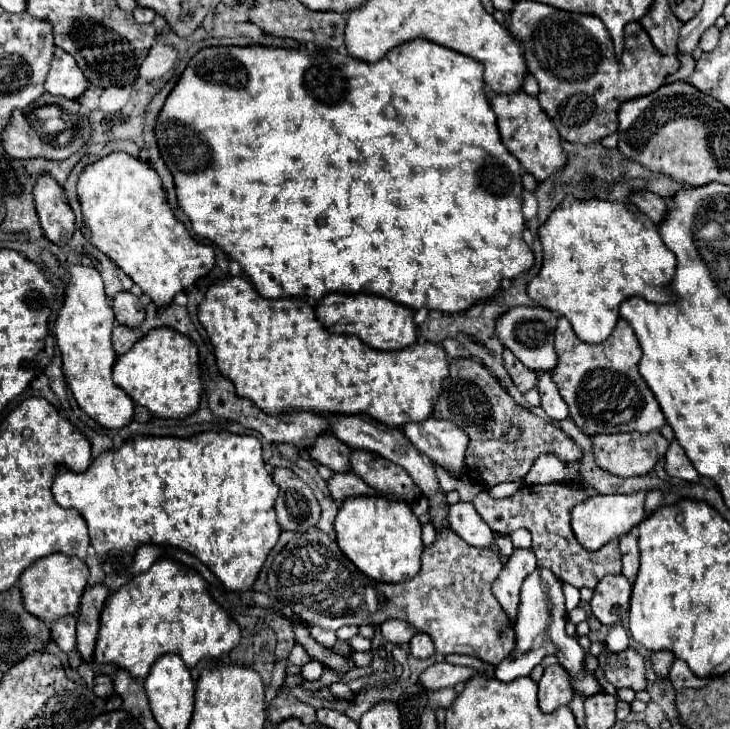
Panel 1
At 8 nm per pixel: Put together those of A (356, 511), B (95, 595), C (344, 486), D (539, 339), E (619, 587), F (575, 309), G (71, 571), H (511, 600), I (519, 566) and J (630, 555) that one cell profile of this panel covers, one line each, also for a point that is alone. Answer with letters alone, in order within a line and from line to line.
A
B
C
D
E
F
G
H I
J

